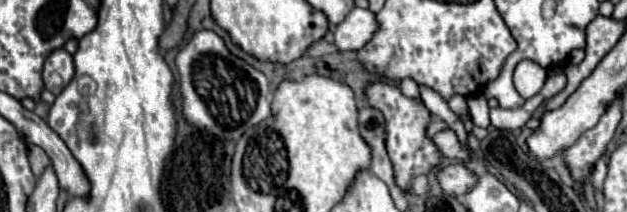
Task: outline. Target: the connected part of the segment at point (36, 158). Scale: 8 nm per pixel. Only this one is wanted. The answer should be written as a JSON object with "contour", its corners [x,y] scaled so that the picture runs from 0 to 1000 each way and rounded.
{"contour":[[[49,689],[49,698],[46,698],[46,764],[49,764],[49,802],[53,802],[53,821],[62,840],[65,811],[75,792],[78,745],[75,745],[75,726],[72,726],[62,689]]]}

